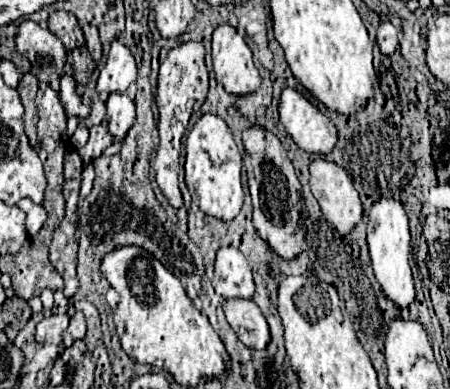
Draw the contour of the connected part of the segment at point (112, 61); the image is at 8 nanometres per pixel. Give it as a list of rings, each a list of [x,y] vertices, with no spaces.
[[[115,40],[111,44],[107,62],[99,74],[97,80],[97,92],[105,98],[111,92],[119,92],[123,94],[127,90],[127,86],[131,82],[135,82],[137,78],[137,66],[135,60],[129,52],[129,48],[125,44],[121,44],[119,40]]]

